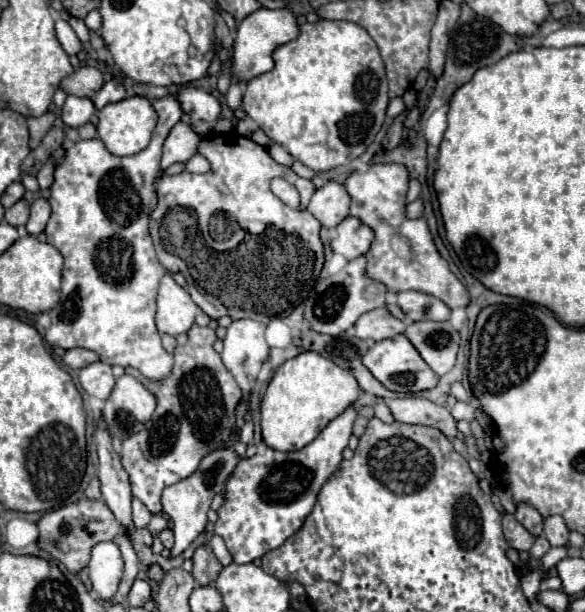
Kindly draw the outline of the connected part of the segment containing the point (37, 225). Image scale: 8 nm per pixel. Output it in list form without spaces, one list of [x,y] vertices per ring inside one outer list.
[[[37,198],[33,204],[31,204],[31,216],[29,216],[29,222],[27,222],[27,232],[31,236],[37,236],[45,230],[45,224],[49,220],[49,214],[51,214],[51,206],[45,198]]]

